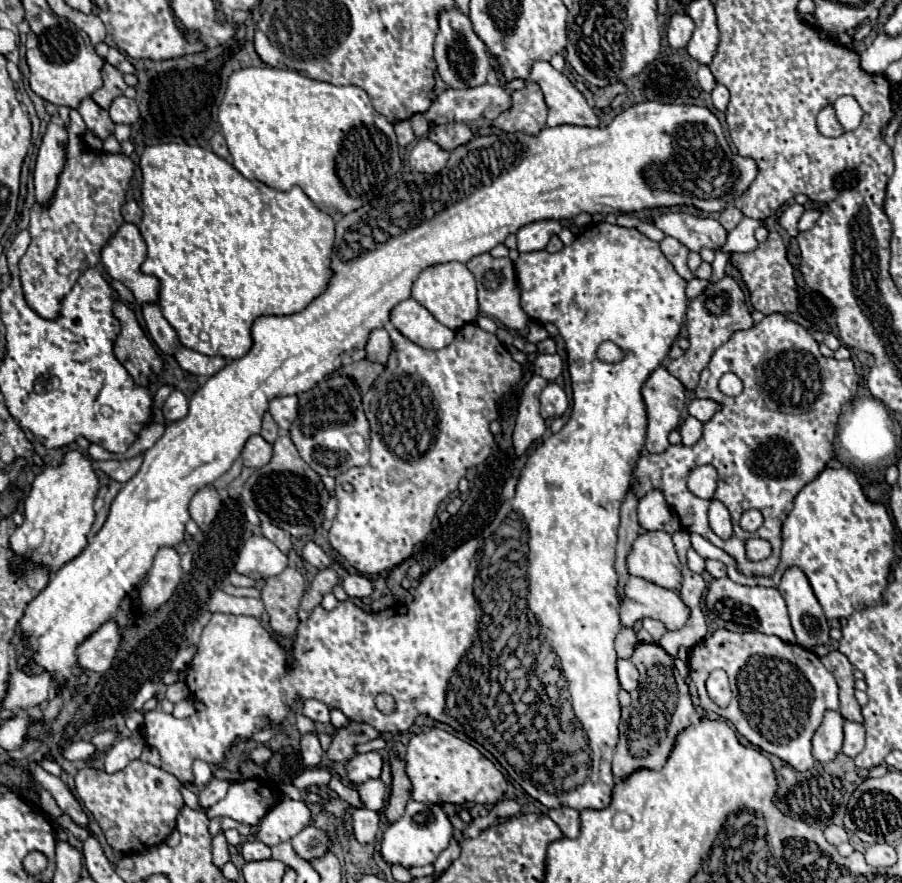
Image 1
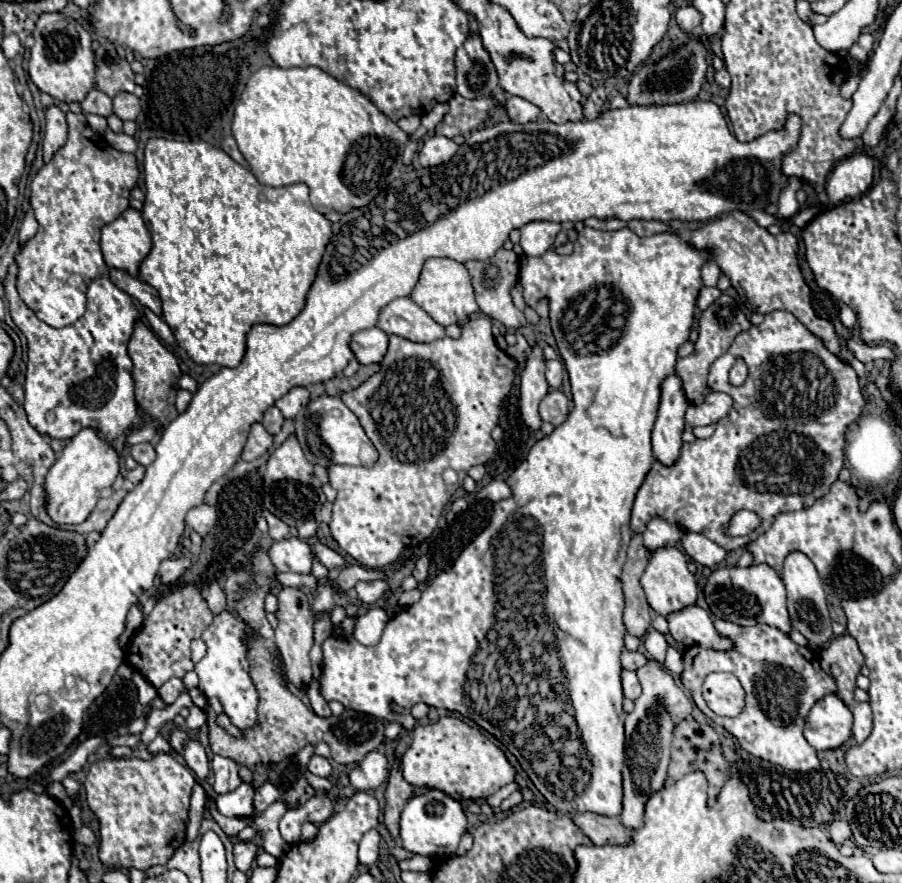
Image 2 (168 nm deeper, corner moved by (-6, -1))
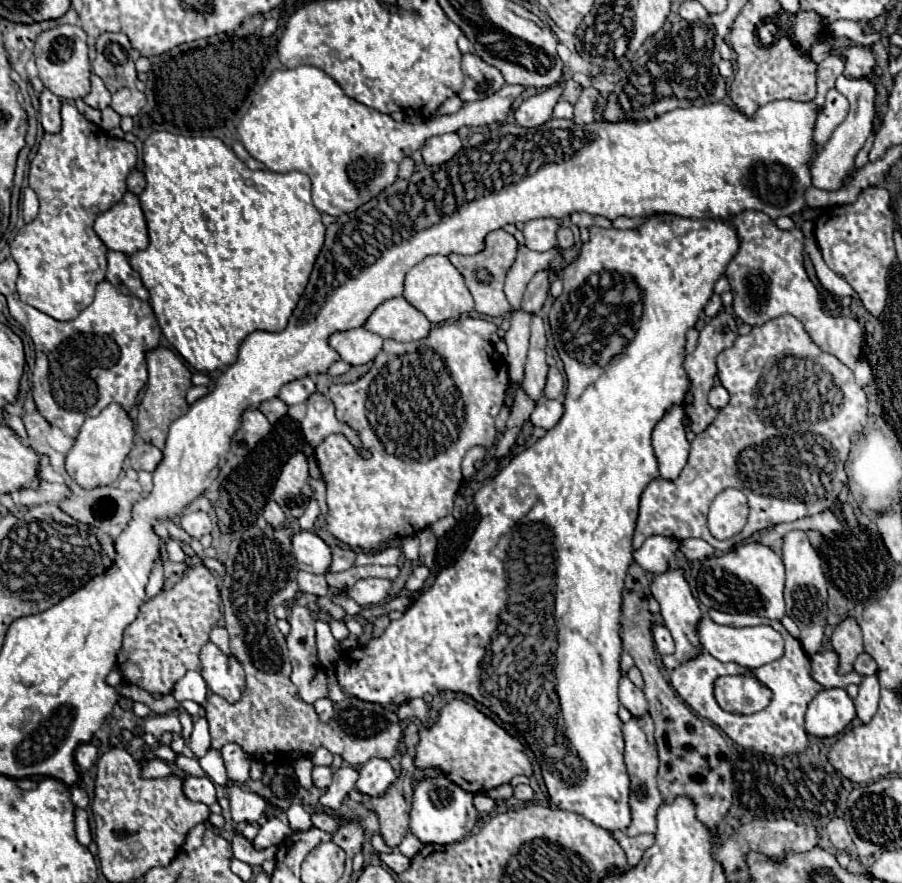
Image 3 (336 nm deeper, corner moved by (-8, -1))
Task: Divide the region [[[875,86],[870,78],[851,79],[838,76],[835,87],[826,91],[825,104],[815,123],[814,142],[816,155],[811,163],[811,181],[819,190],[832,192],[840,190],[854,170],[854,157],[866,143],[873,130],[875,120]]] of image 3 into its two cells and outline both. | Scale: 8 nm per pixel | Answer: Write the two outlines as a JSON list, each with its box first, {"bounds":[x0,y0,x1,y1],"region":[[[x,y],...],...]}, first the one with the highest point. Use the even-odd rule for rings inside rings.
[{"bounds":[811,76,875,192],"region":[[[838,76],[835,88],[841,92],[849,102],[849,112],[846,119],[837,126],[830,135],[830,139],[822,146],[822,150],[815,155],[811,163],[811,181],[814,187],[819,190],[832,192],[840,190],[848,178],[848,174],[854,170],[854,157],[866,143],[866,139],[873,130],[873,121],[875,120],[875,86],[870,78],[851,79],[847,76]]]},{"bounds":[814,87,849,153],"region":[[[835,87],[826,91],[825,104],[819,111],[815,123],[814,142],[817,144],[816,153],[822,150],[822,146],[825,146],[825,142],[830,139],[830,135],[833,134],[835,128],[846,119],[848,112],[849,102],[841,92],[838,92]]]}]

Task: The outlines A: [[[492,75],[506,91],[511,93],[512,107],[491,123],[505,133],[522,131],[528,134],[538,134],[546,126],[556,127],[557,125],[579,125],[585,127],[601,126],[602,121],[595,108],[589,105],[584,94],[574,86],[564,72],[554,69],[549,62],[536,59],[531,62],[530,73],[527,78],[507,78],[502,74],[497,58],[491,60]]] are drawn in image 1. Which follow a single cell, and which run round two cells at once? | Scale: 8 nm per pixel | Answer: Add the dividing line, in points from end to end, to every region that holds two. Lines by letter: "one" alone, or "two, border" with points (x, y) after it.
A: two, border (511, 94), (528, 83), (536, 83), (547, 108), (547, 125)

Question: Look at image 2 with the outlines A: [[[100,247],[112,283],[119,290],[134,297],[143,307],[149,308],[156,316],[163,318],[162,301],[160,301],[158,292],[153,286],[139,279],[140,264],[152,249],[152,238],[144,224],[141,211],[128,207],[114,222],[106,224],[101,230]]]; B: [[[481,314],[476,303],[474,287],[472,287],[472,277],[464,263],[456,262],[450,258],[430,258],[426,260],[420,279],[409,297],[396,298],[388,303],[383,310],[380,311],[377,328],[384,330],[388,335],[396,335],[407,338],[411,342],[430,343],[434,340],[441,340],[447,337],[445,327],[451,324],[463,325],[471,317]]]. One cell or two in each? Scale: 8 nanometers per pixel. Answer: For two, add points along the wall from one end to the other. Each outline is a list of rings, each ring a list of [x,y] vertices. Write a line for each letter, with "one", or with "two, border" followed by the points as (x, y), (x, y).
A: two, border (109, 269), (119, 268), (138, 278)
B: two, border (408, 297), (426, 312), (444, 327)

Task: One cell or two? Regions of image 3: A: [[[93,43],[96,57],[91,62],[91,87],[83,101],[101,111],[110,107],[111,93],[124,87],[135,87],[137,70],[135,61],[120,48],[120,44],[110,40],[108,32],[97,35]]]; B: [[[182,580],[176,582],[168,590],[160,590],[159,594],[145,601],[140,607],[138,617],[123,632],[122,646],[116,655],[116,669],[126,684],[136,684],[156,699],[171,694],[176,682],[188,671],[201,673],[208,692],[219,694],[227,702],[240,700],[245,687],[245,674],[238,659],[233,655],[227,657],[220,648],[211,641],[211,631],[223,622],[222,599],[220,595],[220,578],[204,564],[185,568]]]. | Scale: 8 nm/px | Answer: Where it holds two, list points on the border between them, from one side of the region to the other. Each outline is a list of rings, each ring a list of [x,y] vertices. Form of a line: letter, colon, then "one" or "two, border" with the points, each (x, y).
A: two, border (92, 72), (96, 74), (110, 93)
B: two, border (210, 641), (200, 649), (198, 654), (201, 672)

